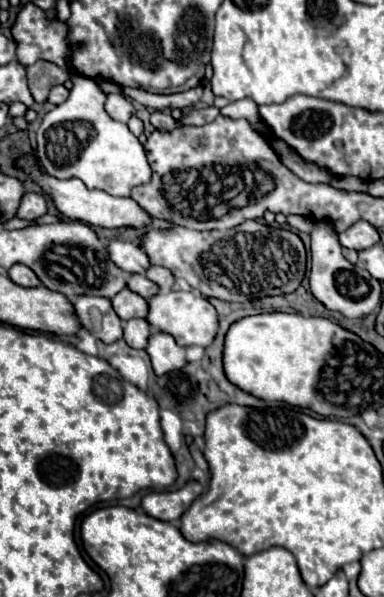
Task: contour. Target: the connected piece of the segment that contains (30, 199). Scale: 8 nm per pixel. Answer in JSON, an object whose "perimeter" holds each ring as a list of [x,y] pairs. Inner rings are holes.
{"perimeter":[[[24,194],[16,210],[16,218],[34,220],[42,214],[46,214],[46,198],[42,194]]]}

